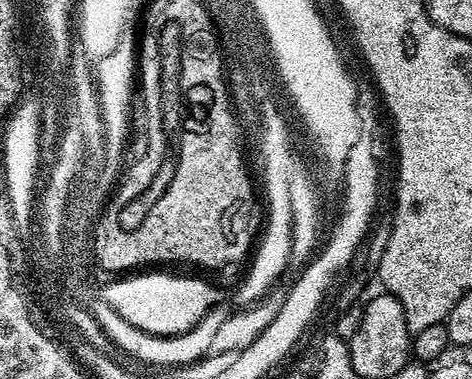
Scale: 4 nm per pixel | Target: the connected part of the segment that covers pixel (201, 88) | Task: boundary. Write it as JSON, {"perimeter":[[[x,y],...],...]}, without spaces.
{"perimeter":[[[204,30],[183,31],[181,87],[185,116],[182,130],[178,134],[178,137],[180,136],[179,146],[177,146],[179,158],[173,183],[169,183],[169,191],[165,191],[165,195],[157,199],[153,211],[149,211],[149,216],[146,217],[145,223],[141,223],[141,227],[128,233],[121,227],[111,229],[111,233],[103,233],[103,241],[96,241],[95,261],[101,267],[110,267],[110,269],[125,267],[129,271],[135,271],[140,267],[162,266],[159,265],[162,261],[184,261],[187,265],[200,265],[203,269],[219,271],[222,270],[223,264],[243,253],[253,215],[253,198],[250,193],[253,179],[250,177],[252,174],[249,170],[242,167],[239,162],[235,142],[237,113],[233,108],[232,94],[220,85],[219,47],[219,41],[205,37]]]}

